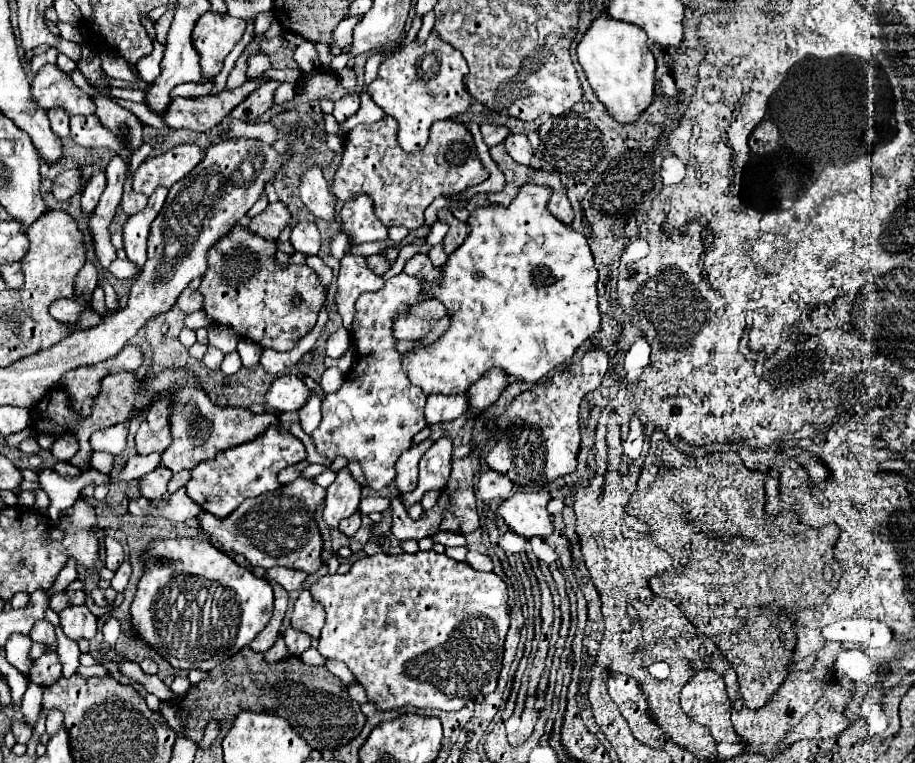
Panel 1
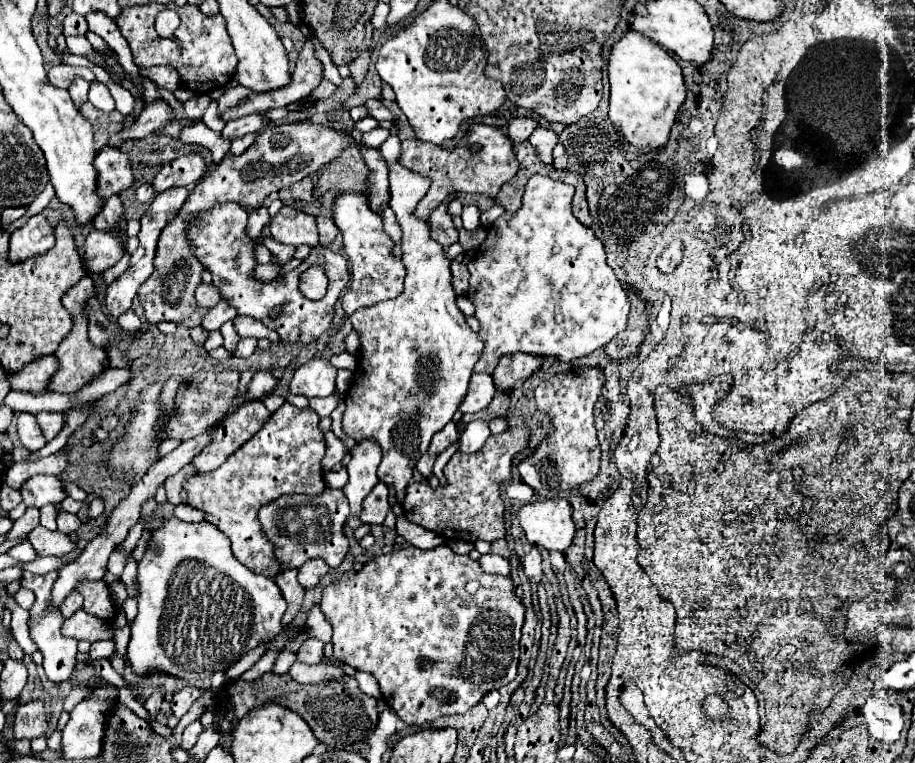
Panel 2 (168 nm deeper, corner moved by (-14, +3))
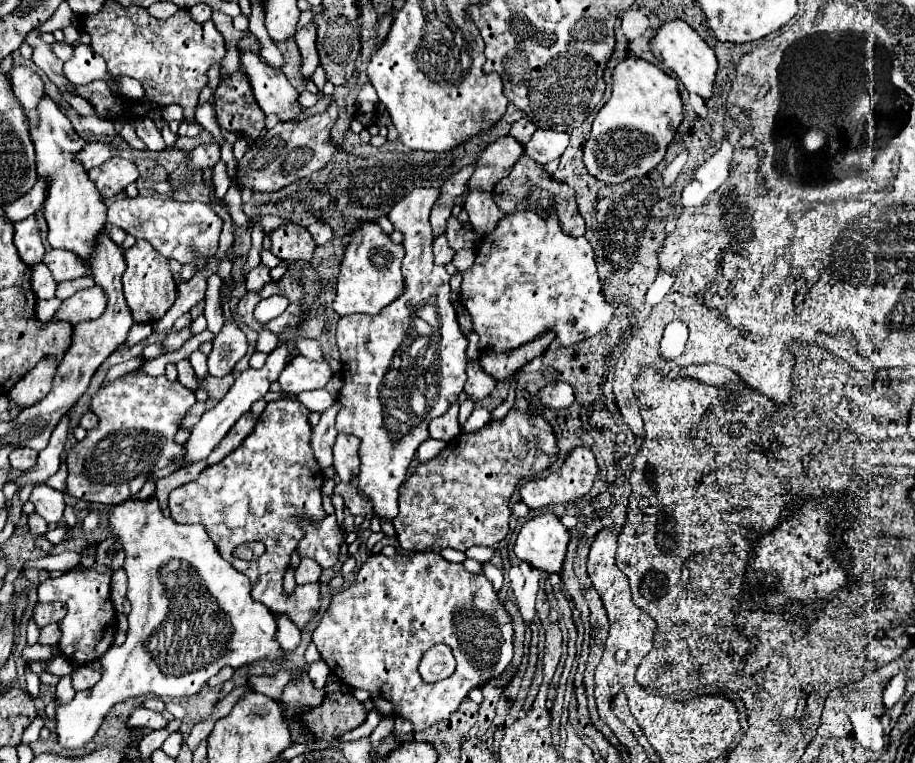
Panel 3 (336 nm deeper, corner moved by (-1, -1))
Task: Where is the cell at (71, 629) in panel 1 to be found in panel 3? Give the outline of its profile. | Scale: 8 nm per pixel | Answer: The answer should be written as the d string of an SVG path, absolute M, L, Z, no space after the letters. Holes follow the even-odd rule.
M51 623L51 625L47 625L47 627L41 629L39 643L41 645L59 645L59 637L61 637L59 623Z

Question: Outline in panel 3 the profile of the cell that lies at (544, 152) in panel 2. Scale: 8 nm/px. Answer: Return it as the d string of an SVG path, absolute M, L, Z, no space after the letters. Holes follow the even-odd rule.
M537 129L531 137L531 141L527 145L523 145L525 147L523 155L531 157L539 165L547 165L547 163L559 159L559 155L565 151L567 145L569 145L567 133L555 133L551 129Z

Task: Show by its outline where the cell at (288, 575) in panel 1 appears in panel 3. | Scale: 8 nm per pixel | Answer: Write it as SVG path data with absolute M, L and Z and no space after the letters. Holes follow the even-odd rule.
M301 559L299 567L295 569L295 581L297 585L307 585L307 583L317 583L321 577L321 567L313 559Z

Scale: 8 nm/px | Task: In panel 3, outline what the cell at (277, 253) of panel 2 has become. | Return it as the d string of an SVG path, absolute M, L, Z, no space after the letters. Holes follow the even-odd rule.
M259 263L257 267L253 267L247 275L245 275L245 285L247 285L247 291L259 291L265 283L271 281L271 275L269 275L269 267Z

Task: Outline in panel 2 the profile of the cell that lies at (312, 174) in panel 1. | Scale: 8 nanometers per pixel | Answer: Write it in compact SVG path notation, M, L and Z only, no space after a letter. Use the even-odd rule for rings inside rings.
M346 193L336 199L334 205L334 223L344 237L344 251L352 263L352 281L342 297L342 307L352 315L360 307L370 307L386 299L396 299L404 291L406 267L402 259L392 255L394 241L382 227L382 215L368 207L366 197Z

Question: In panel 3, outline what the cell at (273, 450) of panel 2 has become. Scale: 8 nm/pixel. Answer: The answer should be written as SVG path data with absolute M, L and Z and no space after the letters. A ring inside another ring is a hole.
M293 397L271 401L253 433L235 453L229 453L219 465L207 467L195 481L169 493L171 517L177 523L203 525L223 559L249 577L253 587L251 595L273 613L289 615L299 629L319 609L319 585L299 585L291 597L285 597L283 573L303 537L297 517L307 515L311 521L319 521L325 515L321 507L323 473L309 445L311 425L307 417L309 409ZM251 541L261 541L265 553L255 561L235 559L235 547Z

